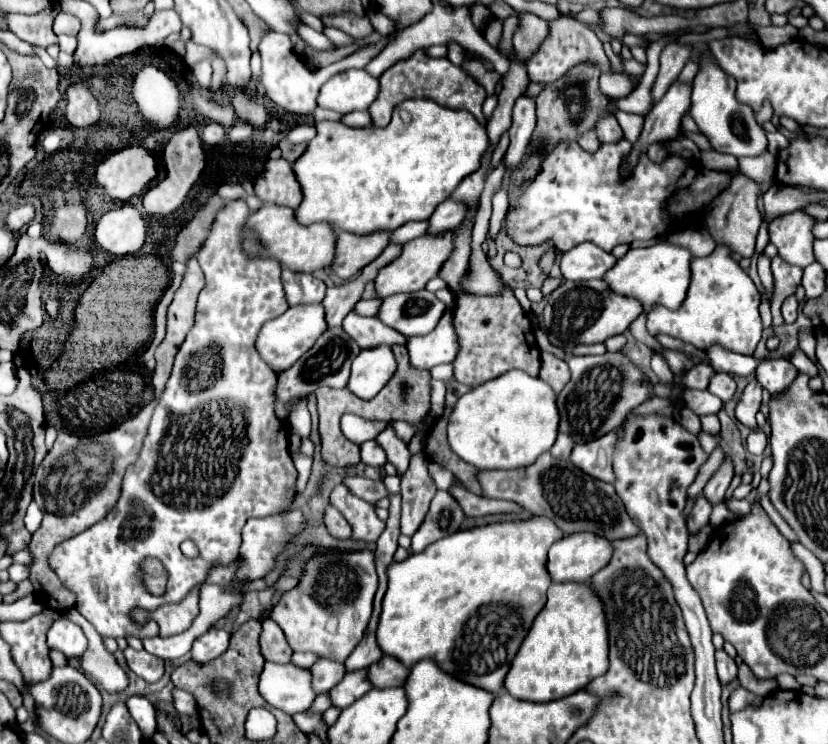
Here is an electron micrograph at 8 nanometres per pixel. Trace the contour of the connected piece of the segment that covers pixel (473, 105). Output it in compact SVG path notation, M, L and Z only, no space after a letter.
M416 51L410 59L396 63L380 77L380 97L370 105L370 115L376 127L386 127L390 123L390 115L394 107L406 99L412 97L428 97L444 107L454 109L468 109L478 121L486 123L486 117L482 115L482 103L486 99L486 91L482 85L478 85L470 75L466 75L460 67L452 65L446 57L432 59L426 57L424 51Z

